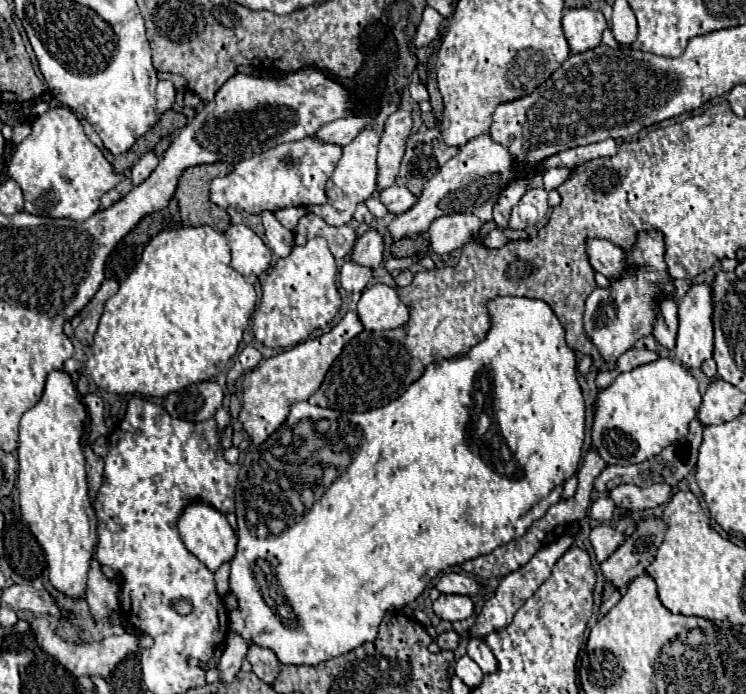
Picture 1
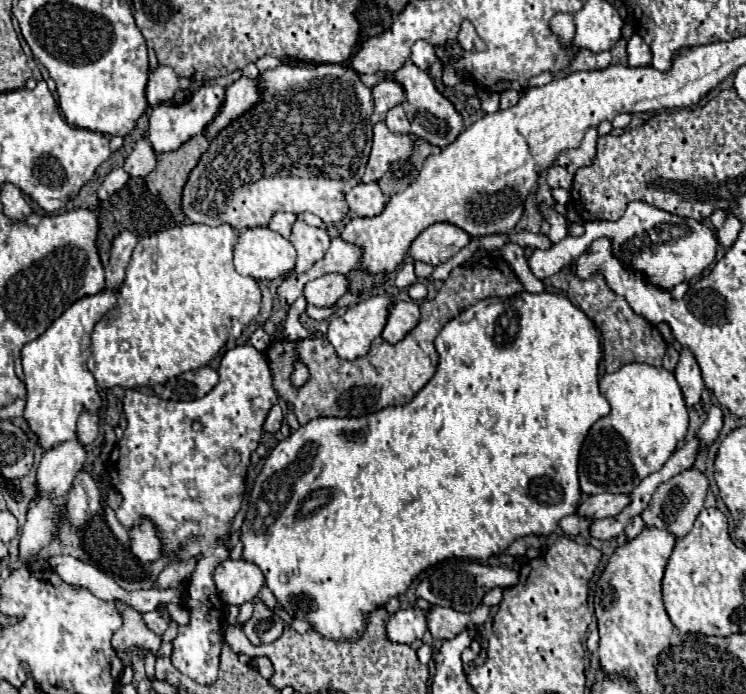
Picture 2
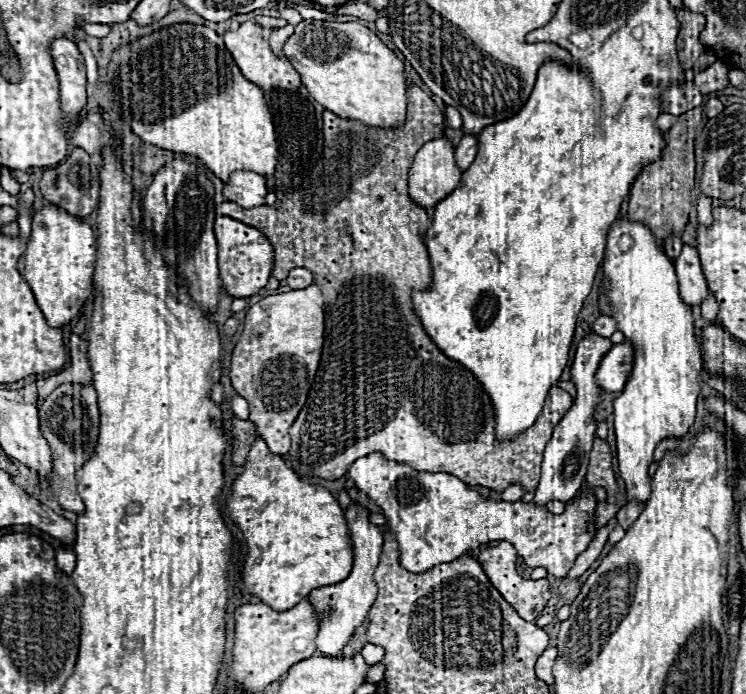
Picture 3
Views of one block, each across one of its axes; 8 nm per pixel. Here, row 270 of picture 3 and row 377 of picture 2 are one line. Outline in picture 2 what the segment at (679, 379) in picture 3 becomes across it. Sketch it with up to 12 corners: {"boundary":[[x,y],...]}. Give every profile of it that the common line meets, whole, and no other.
{"boundary":[[648,364],[604,374],[612,410],[578,464],[590,496],[632,492],[684,440],[674,374]]}

